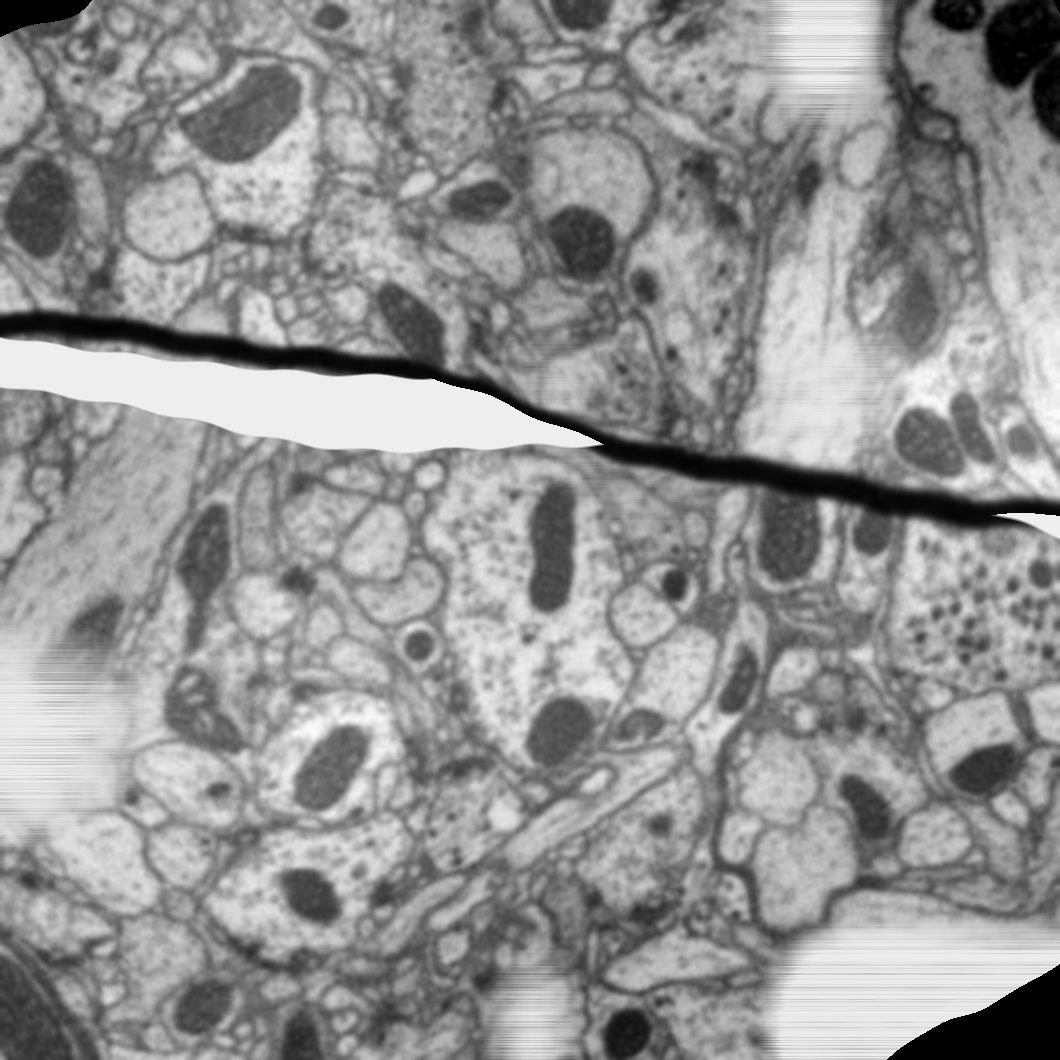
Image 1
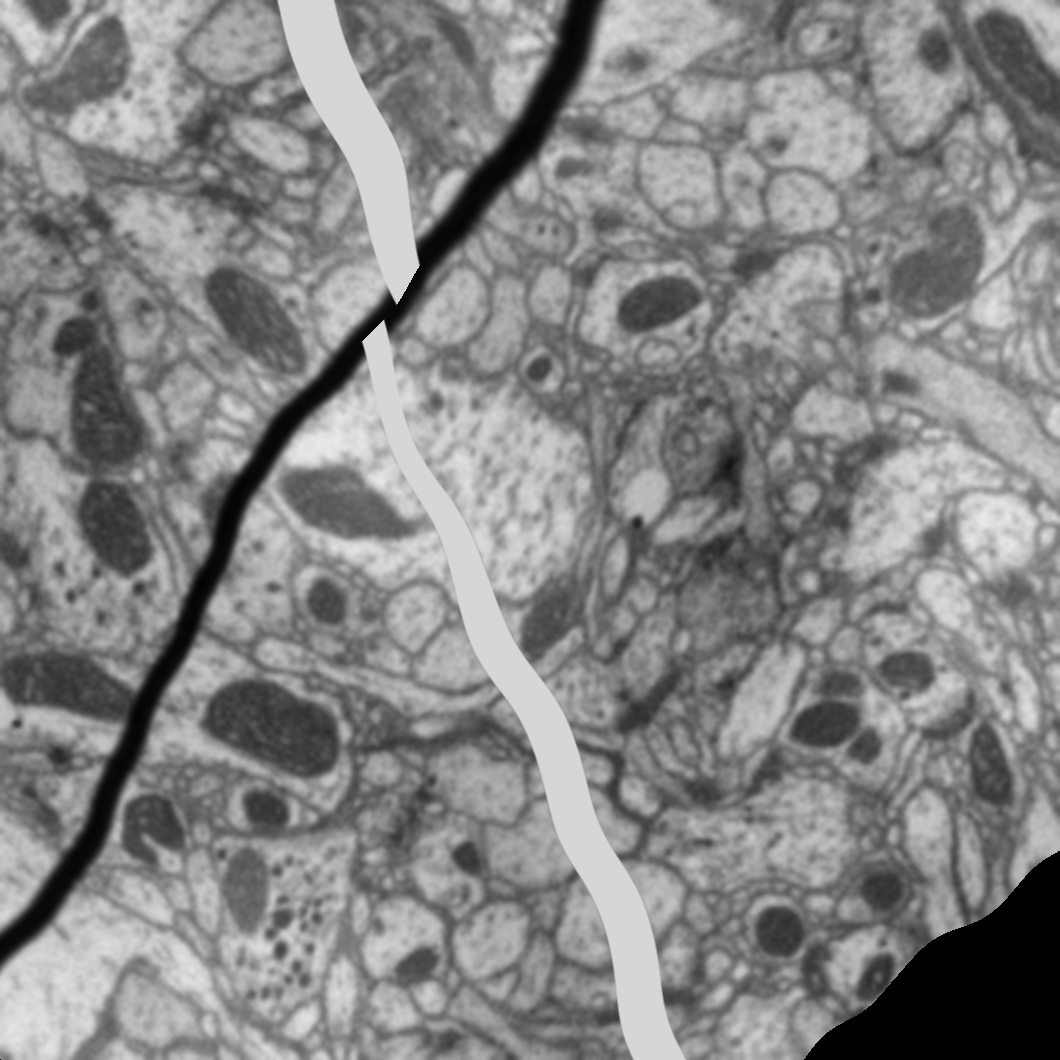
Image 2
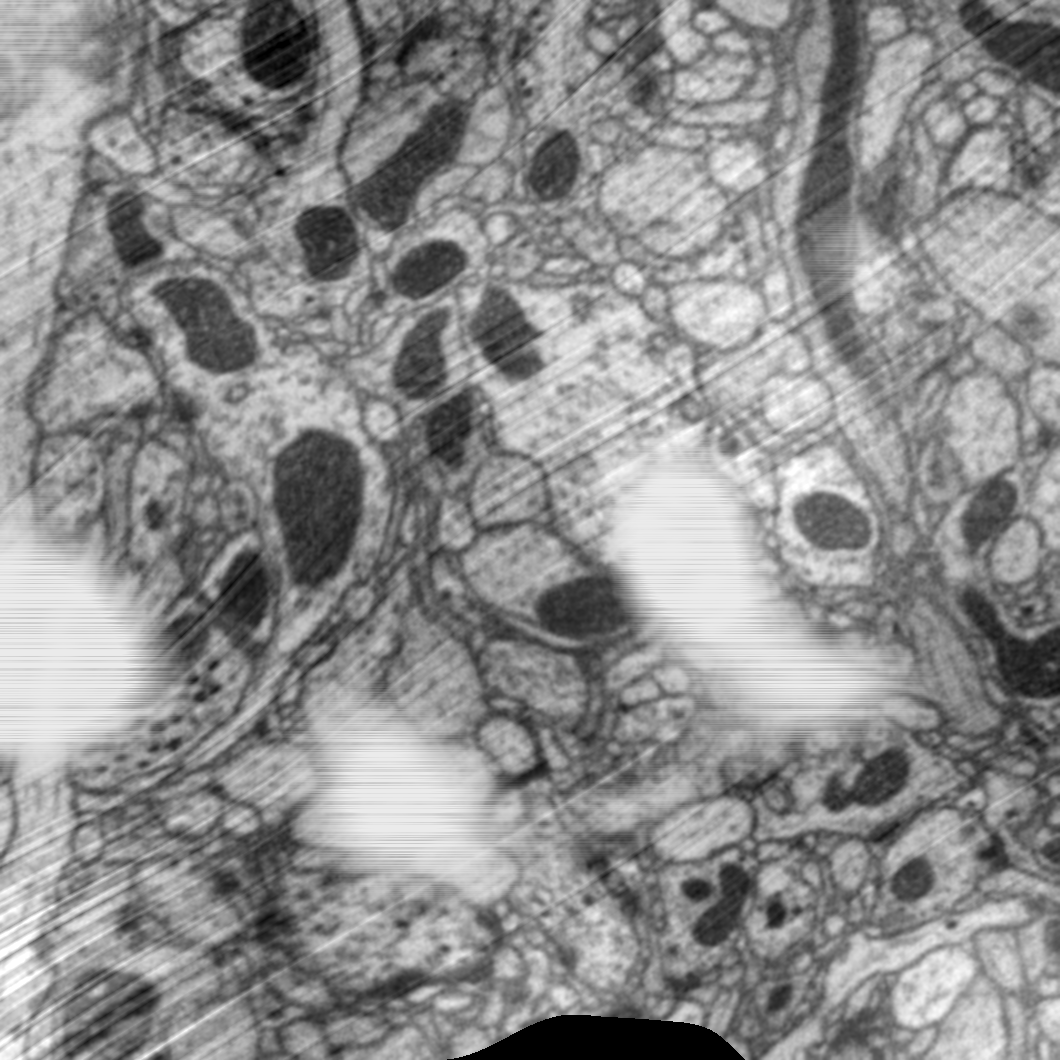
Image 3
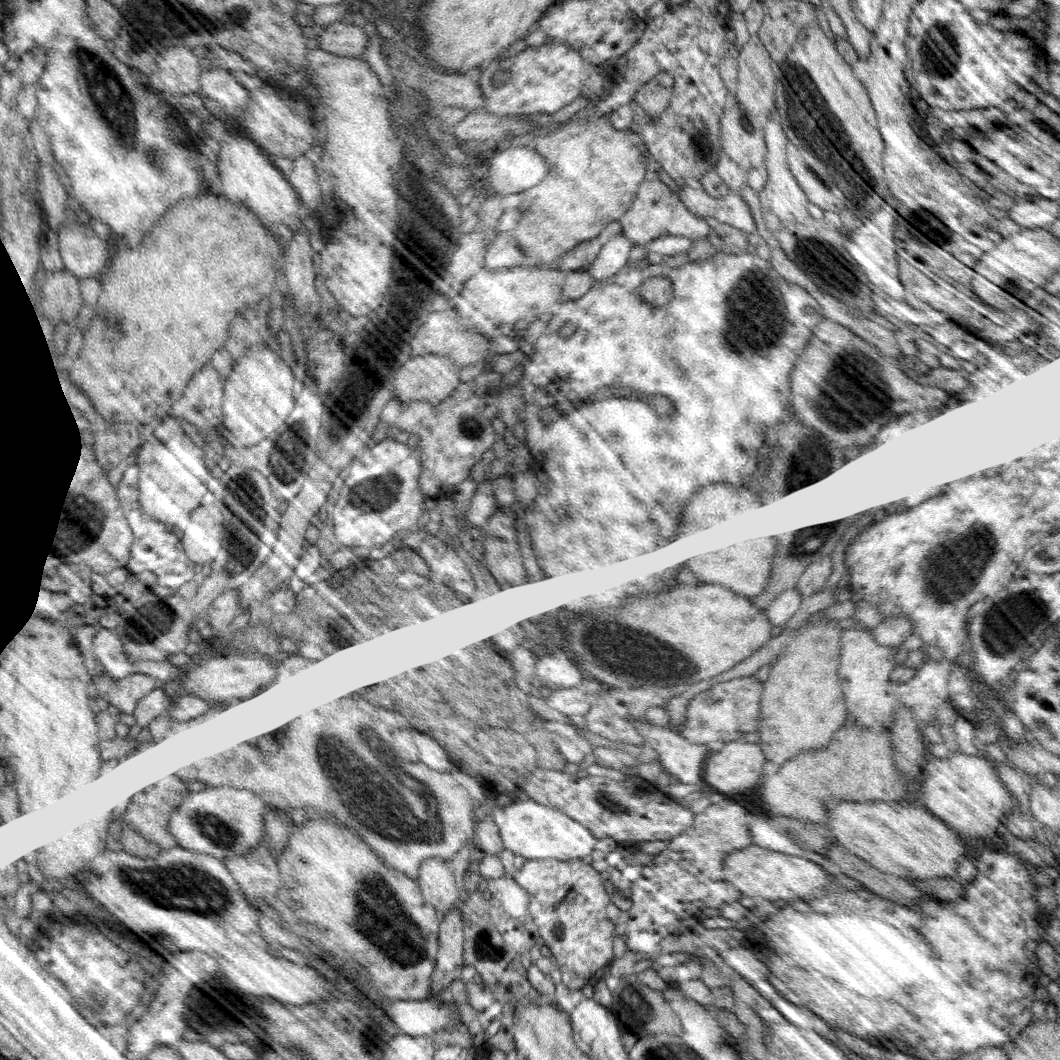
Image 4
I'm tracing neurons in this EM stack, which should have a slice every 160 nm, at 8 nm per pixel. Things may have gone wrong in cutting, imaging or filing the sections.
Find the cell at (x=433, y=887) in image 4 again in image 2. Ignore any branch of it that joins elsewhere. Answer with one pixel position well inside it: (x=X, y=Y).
(x=945, y=593)

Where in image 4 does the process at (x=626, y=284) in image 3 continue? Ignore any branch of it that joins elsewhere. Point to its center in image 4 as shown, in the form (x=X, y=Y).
(x=612, y=258)

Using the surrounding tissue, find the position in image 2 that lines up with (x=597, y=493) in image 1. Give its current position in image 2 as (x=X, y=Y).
(x=305, y=535)

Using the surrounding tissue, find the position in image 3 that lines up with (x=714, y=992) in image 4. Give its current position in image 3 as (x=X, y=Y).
(x=543, y=1004)

